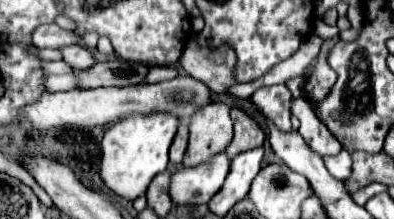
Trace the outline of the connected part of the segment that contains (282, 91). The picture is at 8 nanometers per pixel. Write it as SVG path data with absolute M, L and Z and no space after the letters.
M275 85L275 87L265 87L257 89L253 93L253 103L261 109L261 113L277 125L277 129L283 129L285 133L295 133L289 115L291 115L291 93L285 85Z

